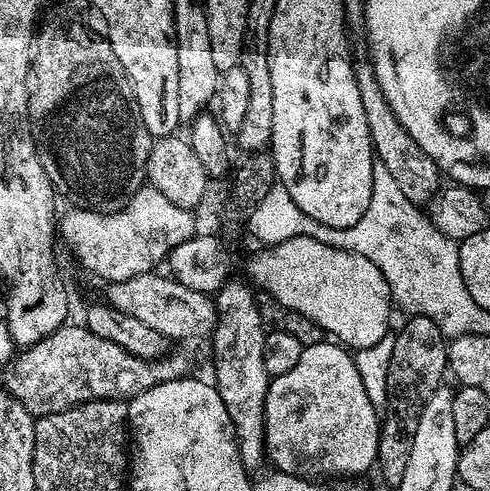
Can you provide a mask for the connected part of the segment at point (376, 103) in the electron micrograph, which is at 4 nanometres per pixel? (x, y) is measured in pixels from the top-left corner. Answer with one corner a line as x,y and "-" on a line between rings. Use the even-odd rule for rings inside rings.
356,61
354,67
357,92
361,92
361,104
365,104
365,120
369,124
372,151
376,159
385,165
396,181
397,188
404,193
404,197
408,197
410,203
418,207
428,205
441,188
439,166
405,132
397,116
393,116
393,108
389,108
389,100
385,100
373,68
366,61

